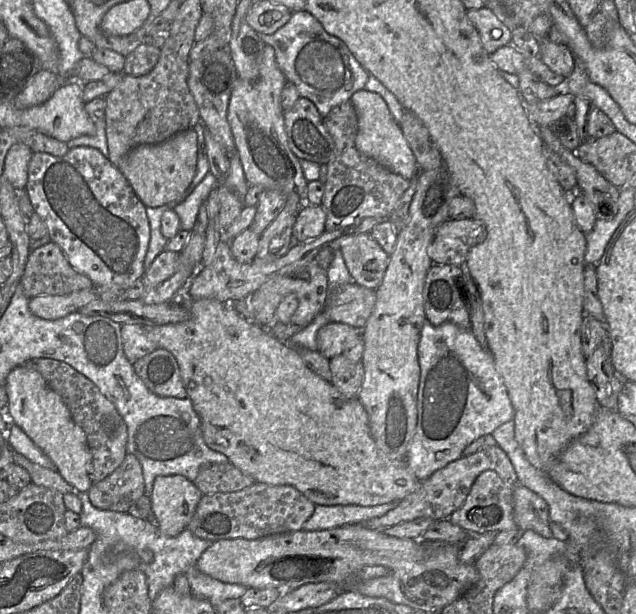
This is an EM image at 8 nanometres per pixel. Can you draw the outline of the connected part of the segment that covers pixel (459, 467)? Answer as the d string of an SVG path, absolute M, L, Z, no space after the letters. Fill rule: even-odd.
M498 445L487 447L472 455L462 456L450 462L429 478L420 481L416 490L400 501L396 508L388 511L382 517L373 518L360 524L370 530L385 530L417 518L446 519L463 505L476 478L485 470L495 471L502 481L511 488L518 484L517 475L506 453Z

